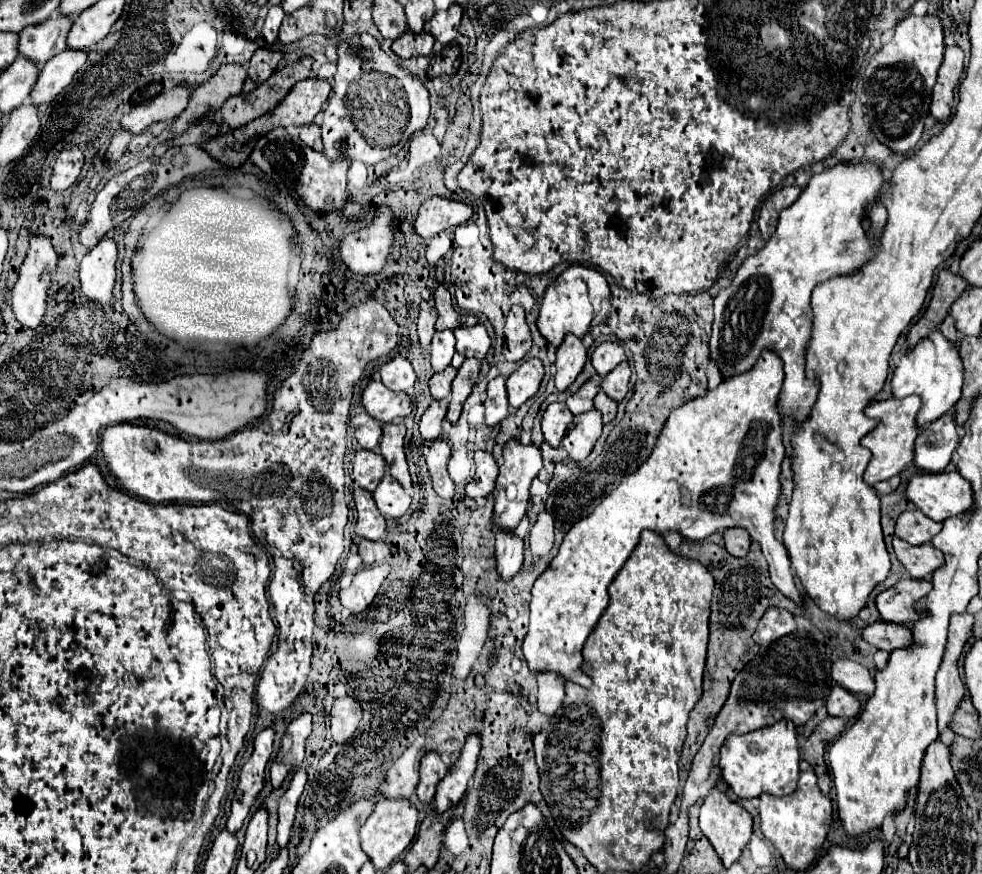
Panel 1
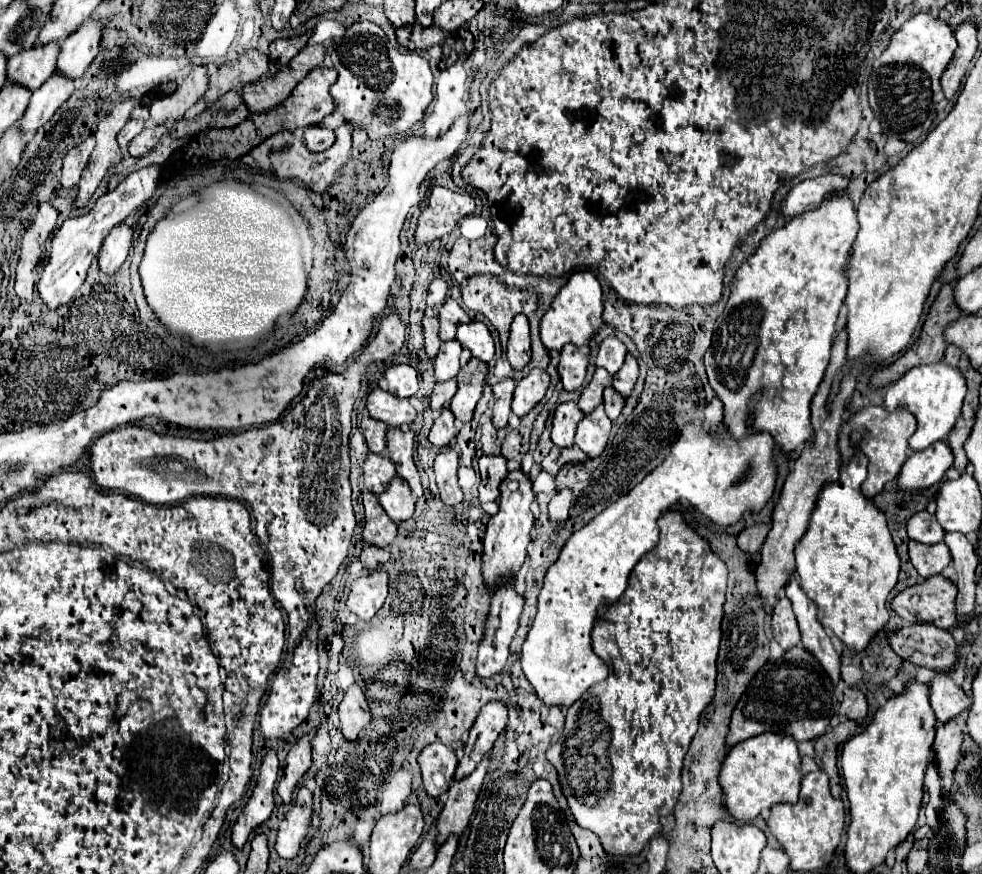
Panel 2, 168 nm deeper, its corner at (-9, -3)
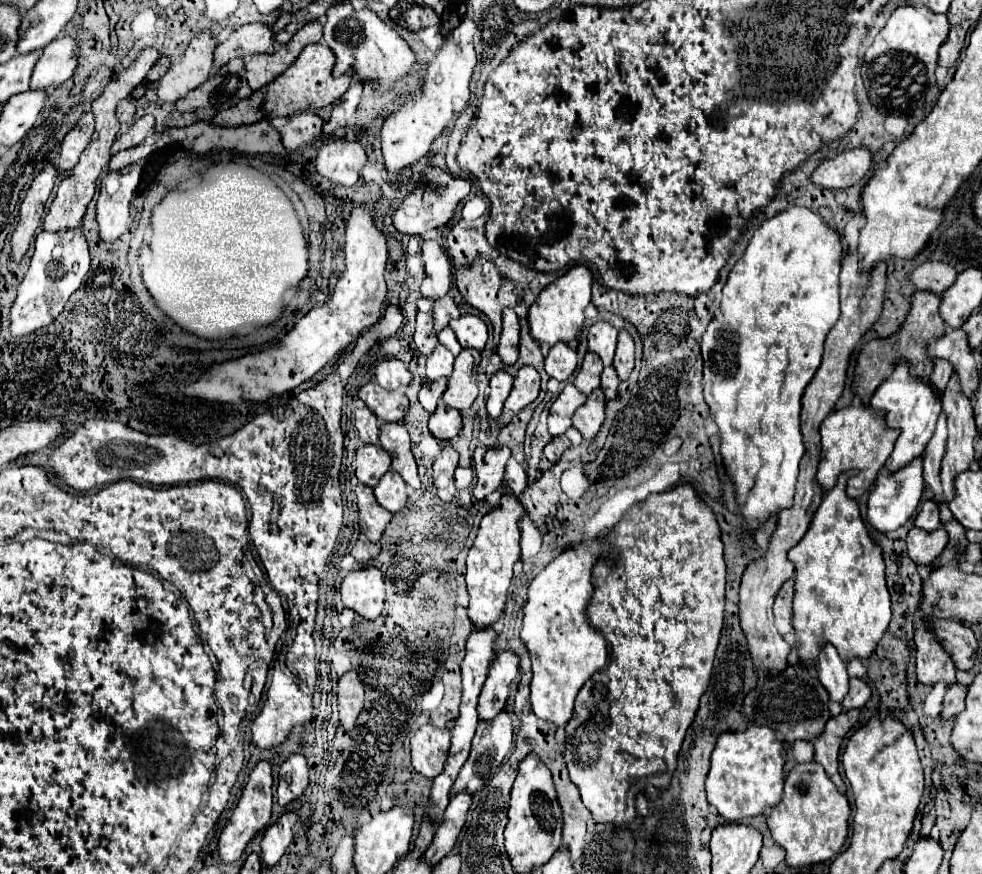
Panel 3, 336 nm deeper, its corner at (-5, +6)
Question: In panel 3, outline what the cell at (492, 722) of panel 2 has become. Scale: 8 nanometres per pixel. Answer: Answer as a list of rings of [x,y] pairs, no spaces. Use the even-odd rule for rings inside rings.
[[[502,651],[496,655],[480,693],[480,703],[478,703],[480,717],[496,717],[504,709],[508,687],[518,675],[518,665],[520,659],[514,651]]]

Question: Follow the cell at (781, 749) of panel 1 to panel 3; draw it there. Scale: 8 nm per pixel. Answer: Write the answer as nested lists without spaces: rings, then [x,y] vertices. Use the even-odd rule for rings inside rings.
[[[748,727],[740,733],[722,733],[712,751],[712,765],[706,777],[708,803],[728,821],[754,817],[774,807],[782,799],[782,743],[768,727]]]

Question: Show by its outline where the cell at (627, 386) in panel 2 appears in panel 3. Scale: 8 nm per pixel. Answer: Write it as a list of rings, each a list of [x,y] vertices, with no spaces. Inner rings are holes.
[[[622,329],[618,335],[618,347],[616,347],[616,357],[614,357],[614,367],[618,371],[618,377],[624,381],[630,377],[634,369],[634,339],[632,335]]]

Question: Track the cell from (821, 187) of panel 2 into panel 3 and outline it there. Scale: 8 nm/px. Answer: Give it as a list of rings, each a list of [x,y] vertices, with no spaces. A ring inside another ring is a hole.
[[[854,147],[826,159],[812,175],[814,183],[824,189],[846,189],[862,181],[872,169],[872,153],[868,147]]]

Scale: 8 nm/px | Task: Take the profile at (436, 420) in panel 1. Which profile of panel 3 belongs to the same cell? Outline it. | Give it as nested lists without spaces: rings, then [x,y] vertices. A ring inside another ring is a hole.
[[[440,401],[436,411],[430,415],[428,429],[436,439],[450,441],[450,439],[458,437],[458,433],[462,429],[462,417],[456,409],[450,409],[446,403]]]

